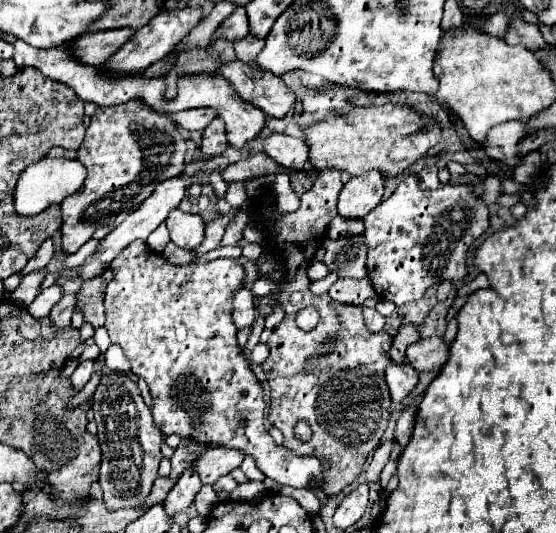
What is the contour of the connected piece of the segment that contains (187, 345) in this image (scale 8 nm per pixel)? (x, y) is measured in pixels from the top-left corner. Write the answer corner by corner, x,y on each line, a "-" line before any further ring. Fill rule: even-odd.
134,241
110,263
110,269
114,279
108,283
104,297
106,327
112,343
118,343
124,349
124,355
132,365
132,373
144,377
148,383
154,421
162,433
178,433
186,439
242,449
244,453
254,455
256,465
266,477
282,485
320,491
324,473
330,467
328,459
302,457
284,445
276,445
262,425
262,415
256,415
256,411
264,411
264,391
236,345
236,327
230,317
232,297
244,279
240,263
234,259
214,259
204,265
178,267
158,253
150,255
144,241

